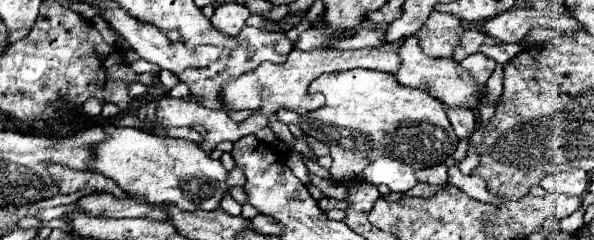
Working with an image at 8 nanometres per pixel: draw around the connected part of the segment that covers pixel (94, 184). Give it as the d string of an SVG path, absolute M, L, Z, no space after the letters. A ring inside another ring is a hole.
M46 164L46 170L52 176L52 180L58 184L60 194L72 194L72 192L80 192L80 190L108 190L108 192L114 192L116 196L122 194L114 180L110 180L108 176L102 176L98 172L72 170L72 168L60 166L60 164Z

